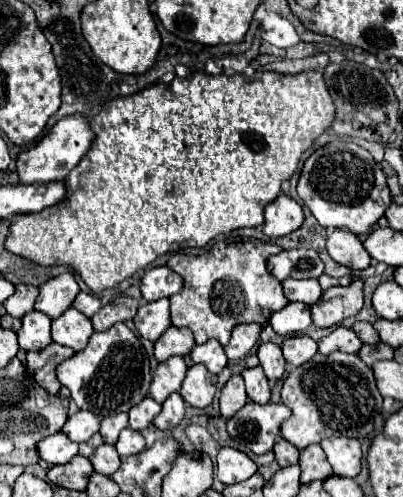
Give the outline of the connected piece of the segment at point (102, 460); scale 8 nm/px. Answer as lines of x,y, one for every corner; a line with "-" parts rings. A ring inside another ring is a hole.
112,444
98,446
88,458
90,458
92,466
94,466
94,472
104,474
104,476
114,474
120,468
120,464
122,464
120,456
118,456
118,452
116,452
116,448

